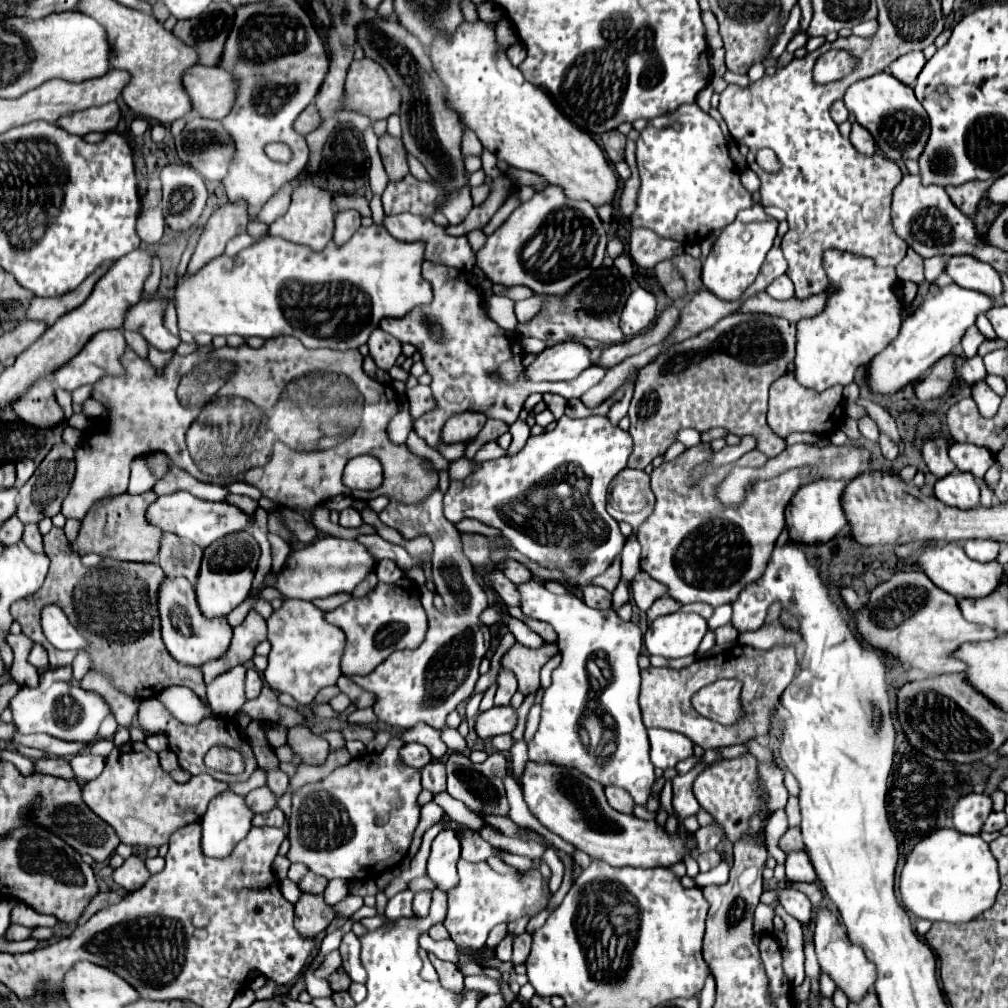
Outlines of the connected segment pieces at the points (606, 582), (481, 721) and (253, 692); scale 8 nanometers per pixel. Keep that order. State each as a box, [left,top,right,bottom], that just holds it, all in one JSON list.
[[592,562,620,592],[474,708,516,738],[246,668,264,700]]

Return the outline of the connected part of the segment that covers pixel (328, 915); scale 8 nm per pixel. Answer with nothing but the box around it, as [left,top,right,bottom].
[294,894,336,938]

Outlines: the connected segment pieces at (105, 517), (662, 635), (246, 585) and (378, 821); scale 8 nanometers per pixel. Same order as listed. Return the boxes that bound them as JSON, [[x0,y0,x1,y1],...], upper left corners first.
[[72,492,162,562],[644,612,708,658],[196,532,260,618],[288,736,422,880]]

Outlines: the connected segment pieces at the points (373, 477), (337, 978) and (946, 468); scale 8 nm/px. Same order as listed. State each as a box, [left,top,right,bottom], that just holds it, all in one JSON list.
[[344,456,382,490],[328,972,352,992],[922,440,954,478]]

